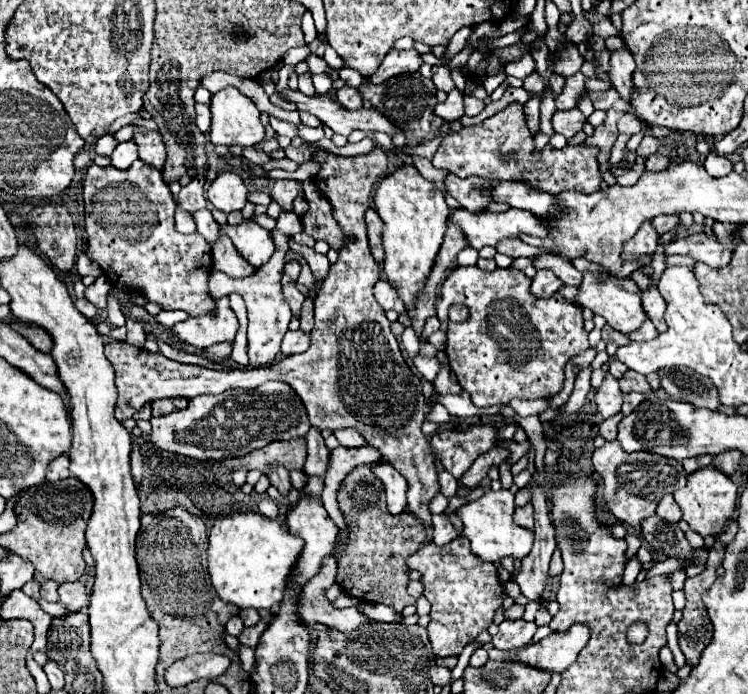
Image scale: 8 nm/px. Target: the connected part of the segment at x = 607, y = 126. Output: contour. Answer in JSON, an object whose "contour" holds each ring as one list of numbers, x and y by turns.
{"contour":[[613,109,607,111,607,119,603,121,603,125,595,127,595,133,591,137,585,139,583,145,593,145,599,149,599,163,601,165,607,165,609,163,609,157,611,157,611,147,617,139,617,121,623,117,623,113,617,113]]}

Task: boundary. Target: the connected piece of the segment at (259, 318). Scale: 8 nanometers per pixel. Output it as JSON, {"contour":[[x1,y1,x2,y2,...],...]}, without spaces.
{"contour":[[275,229,271,235,273,235,276,246,273,257,271,257,269,263,259,267,253,275,243,277,243,279,233,279,233,277,227,277,221,271,213,269,209,273,209,279,207,279,207,289,209,289,211,299,219,299,219,297,225,297,225,295,231,295,231,293,239,293,245,299,247,315,249,315,249,327,247,327,249,363,253,367,267,365,275,359,275,355,279,353,281,339,283,339,283,335,287,331,287,325,291,321,291,309,281,295,281,271,283,271,283,265,285,265,285,255,289,251,289,237,285,233,281,233,279,229]]}

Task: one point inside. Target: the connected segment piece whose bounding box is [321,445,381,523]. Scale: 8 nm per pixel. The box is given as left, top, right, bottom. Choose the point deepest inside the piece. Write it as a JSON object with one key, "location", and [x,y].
{"location":[342,460]}

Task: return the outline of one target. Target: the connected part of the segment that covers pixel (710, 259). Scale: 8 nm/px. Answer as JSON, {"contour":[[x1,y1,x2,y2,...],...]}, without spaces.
{"contour":[[705,233,671,241,669,245,665,245,665,251,693,257,695,261,701,261,713,269,721,269,731,261,731,251,717,243,715,237,707,237]]}

